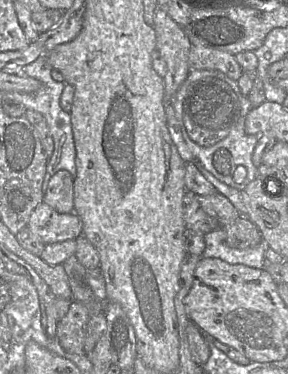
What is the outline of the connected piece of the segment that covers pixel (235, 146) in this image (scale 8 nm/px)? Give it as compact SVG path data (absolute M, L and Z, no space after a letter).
M240 94L241 115L230 133L221 141L212 146L203 147L192 141L187 135L182 125L183 138L193 153L195 161L213 174L221 182L244 191L247 185L259 177L258 167L253 163L253 153L258 144L258 135L249 135L245 131L245 119L247 114L253 109L248 96Z

